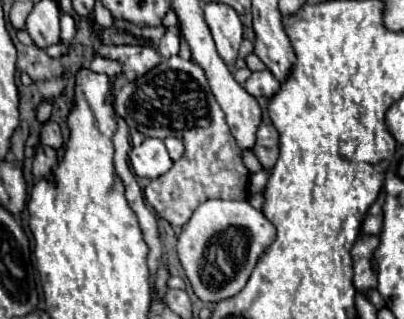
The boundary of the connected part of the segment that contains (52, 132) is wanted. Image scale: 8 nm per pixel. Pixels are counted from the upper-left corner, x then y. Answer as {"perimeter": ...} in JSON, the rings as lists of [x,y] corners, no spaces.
{"perimeter":[[[48,120],[42,124],[42,144],[48,144],[52,148],[60,148],[62,146],[62,132],[60,132],[60,126],[54,122],[54,120]]]}

